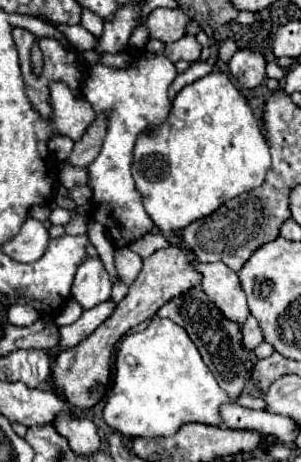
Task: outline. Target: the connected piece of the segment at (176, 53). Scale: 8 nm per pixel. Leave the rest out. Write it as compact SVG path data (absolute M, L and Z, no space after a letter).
M187 35L175 43L167 43L165 45L165 55L175 63L179 59L185 59L189 63L199 61L201 59L201 45L195 41L195 37Z

